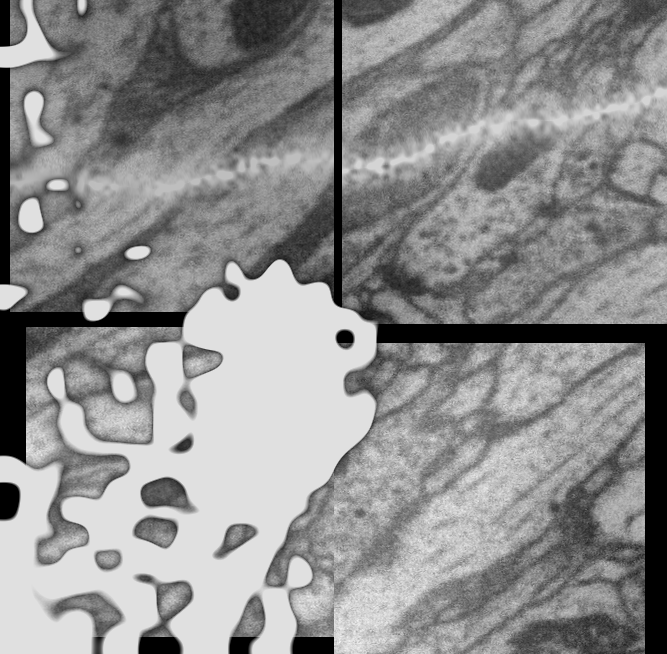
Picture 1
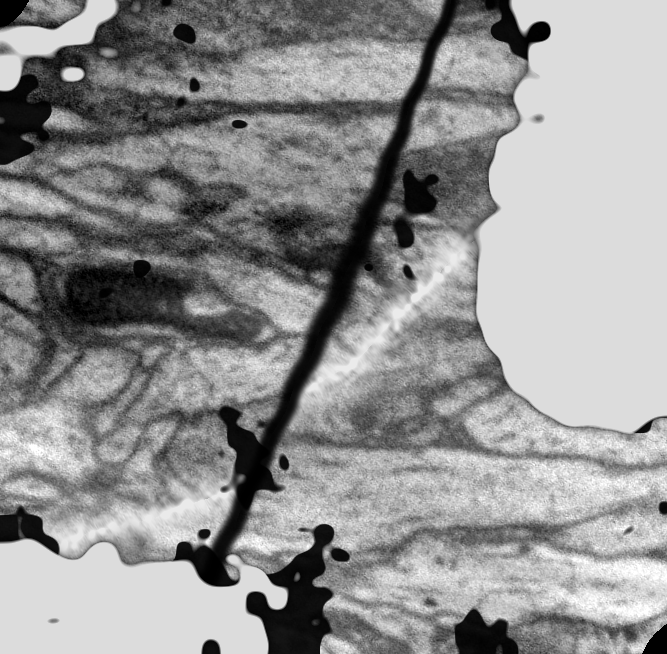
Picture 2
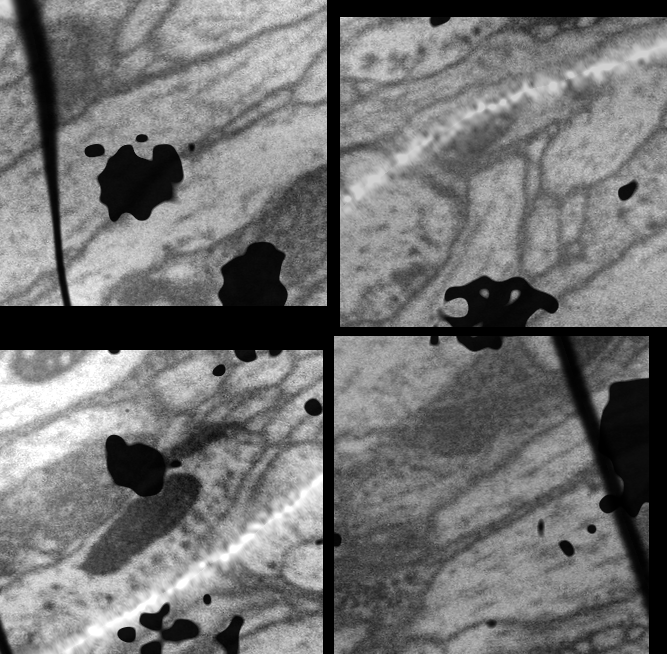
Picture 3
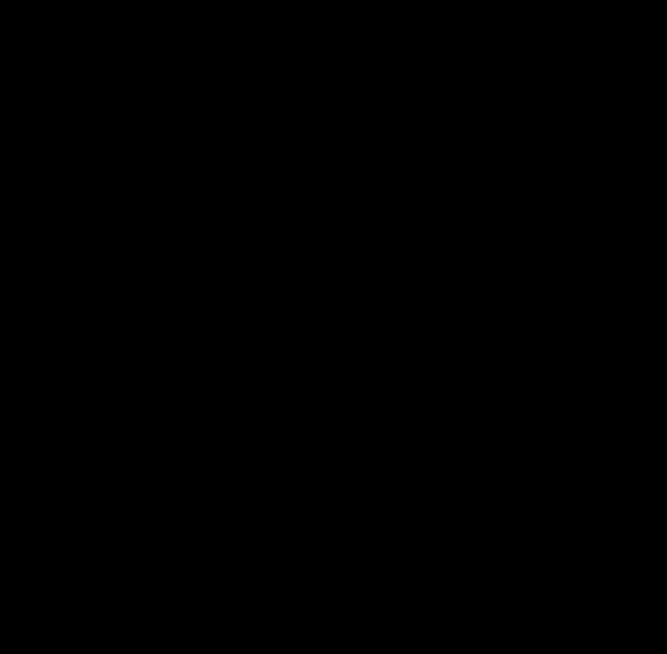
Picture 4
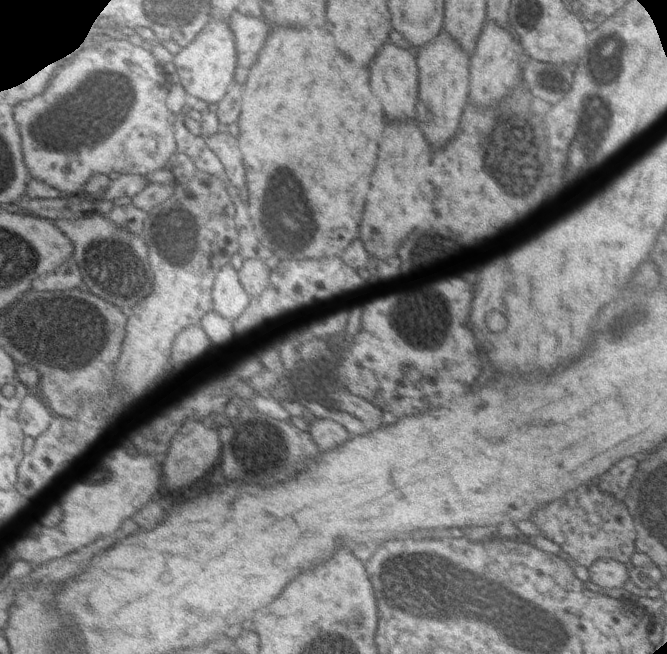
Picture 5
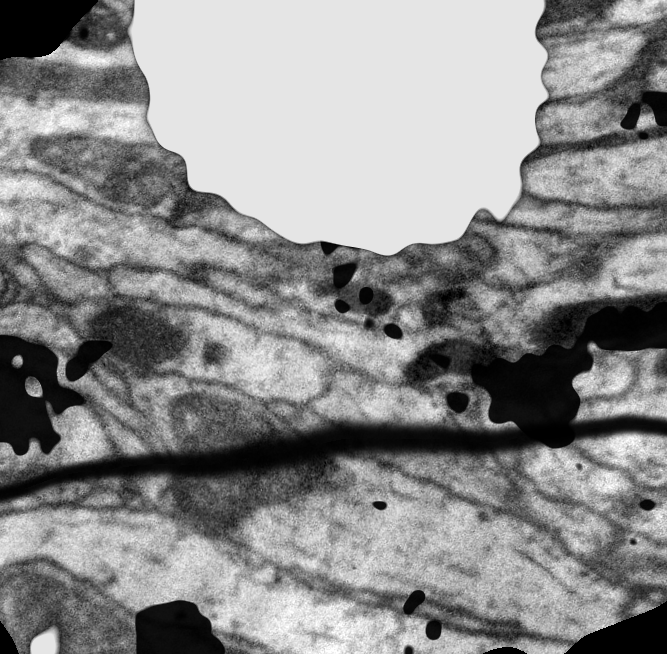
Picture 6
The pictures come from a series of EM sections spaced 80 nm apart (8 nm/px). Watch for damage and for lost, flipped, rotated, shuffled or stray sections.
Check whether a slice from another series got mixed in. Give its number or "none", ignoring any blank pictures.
5

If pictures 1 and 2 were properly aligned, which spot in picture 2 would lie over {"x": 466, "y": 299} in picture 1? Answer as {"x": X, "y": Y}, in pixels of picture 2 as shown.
{"x": 452, "y": 310}

